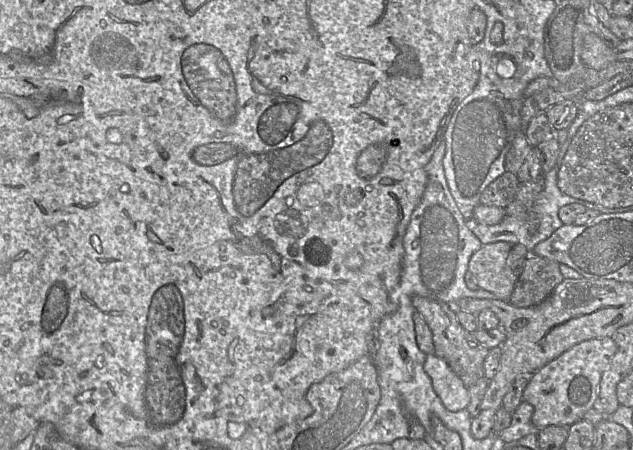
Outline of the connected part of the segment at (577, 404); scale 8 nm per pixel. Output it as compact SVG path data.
M612 337L585 340L531 375L523 393L523 401L534 407L532 423L535 428L540 430L549 425L569 427L582 419L593 407L602 374L609 367L616 351L617 345Z

